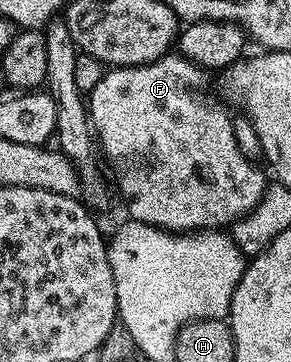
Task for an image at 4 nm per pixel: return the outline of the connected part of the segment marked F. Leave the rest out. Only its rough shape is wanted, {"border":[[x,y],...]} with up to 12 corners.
{"border":[[108,68],[91,128],[126,216],[222,230],[268,174],[204,70]]}

